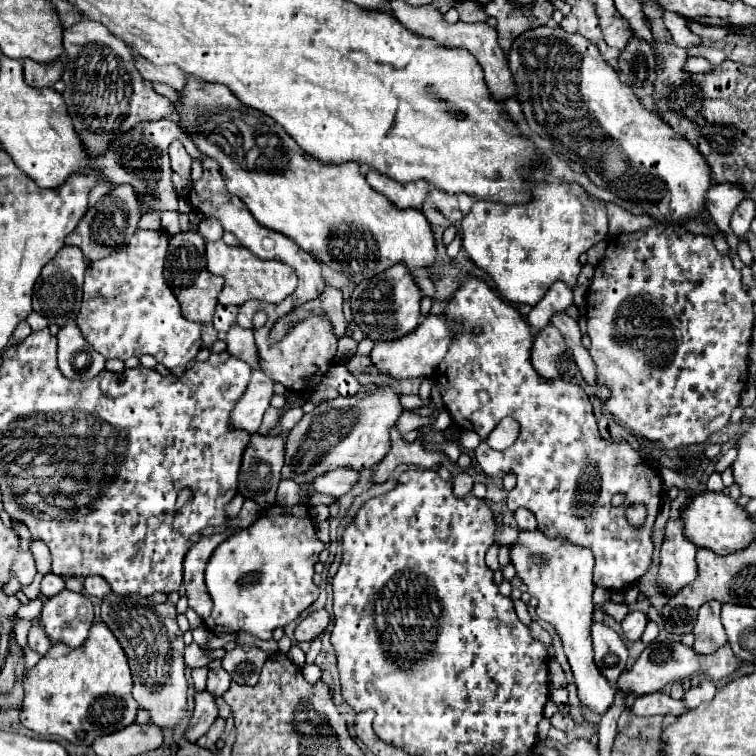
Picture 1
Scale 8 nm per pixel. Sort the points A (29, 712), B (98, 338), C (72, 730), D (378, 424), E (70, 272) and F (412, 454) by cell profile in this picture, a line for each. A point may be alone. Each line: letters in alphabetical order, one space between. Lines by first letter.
A C
B
D
E
F

